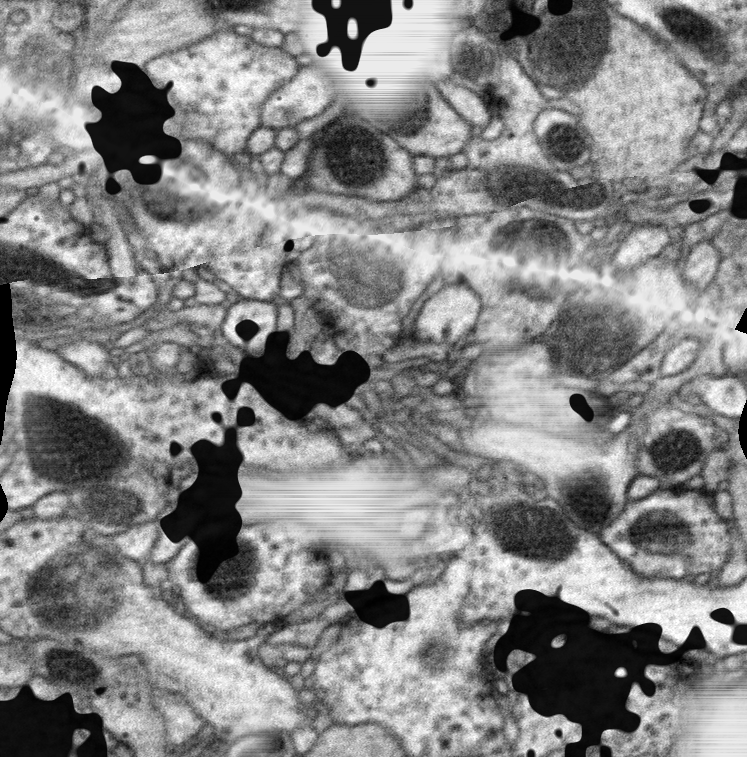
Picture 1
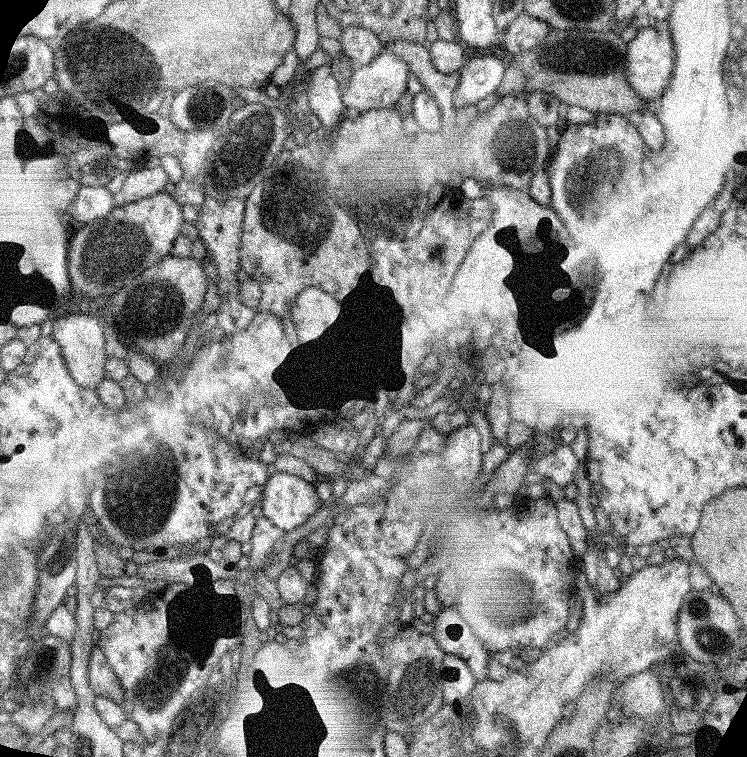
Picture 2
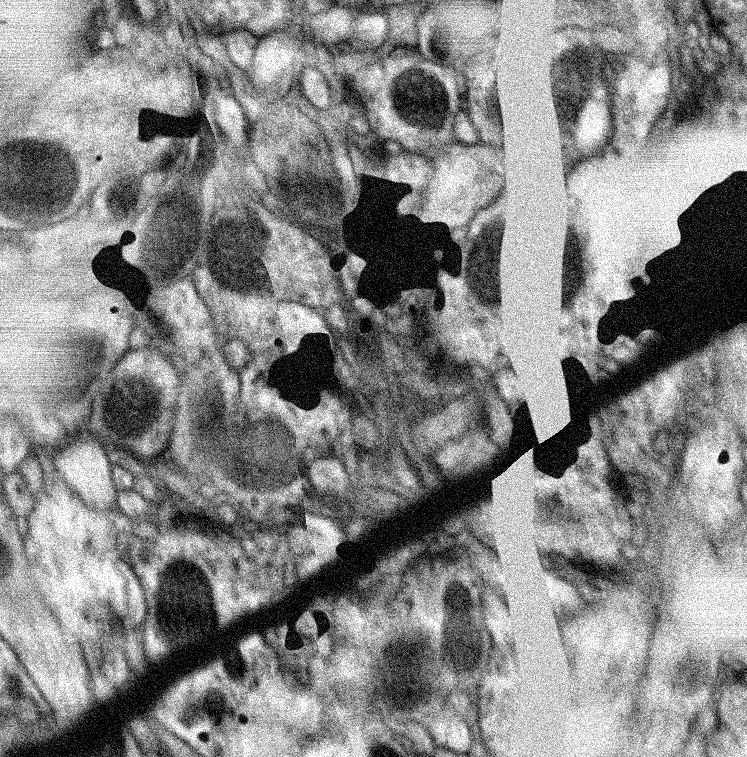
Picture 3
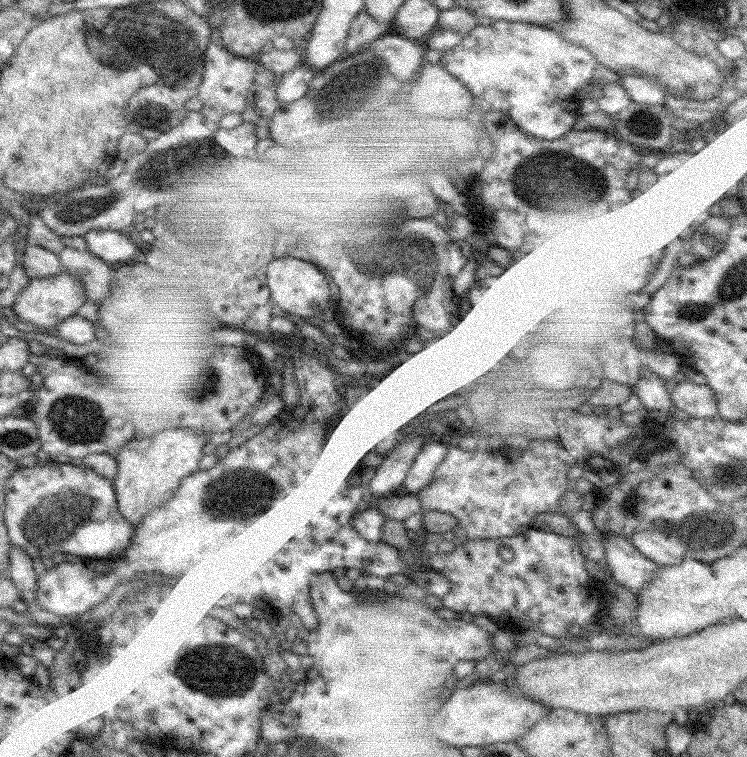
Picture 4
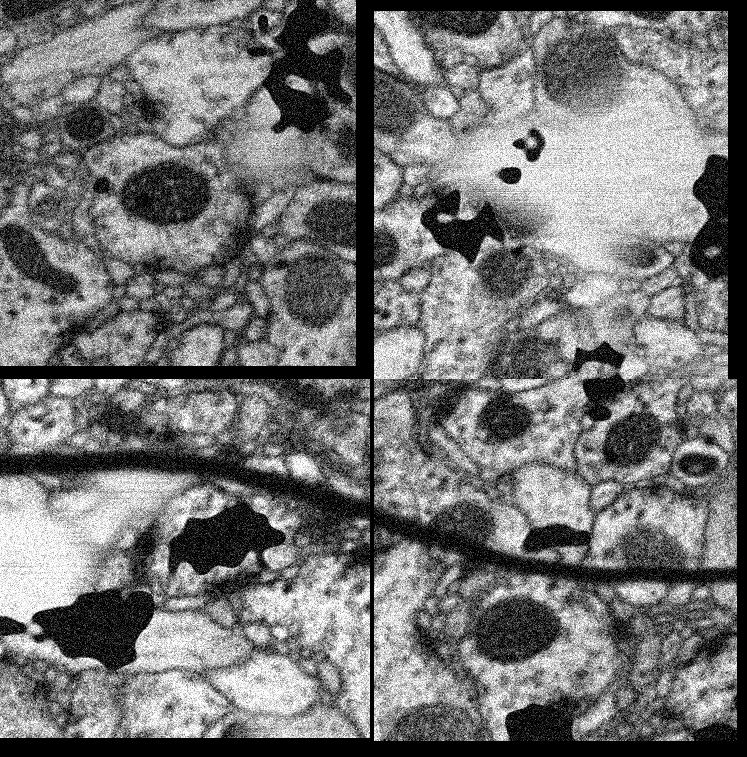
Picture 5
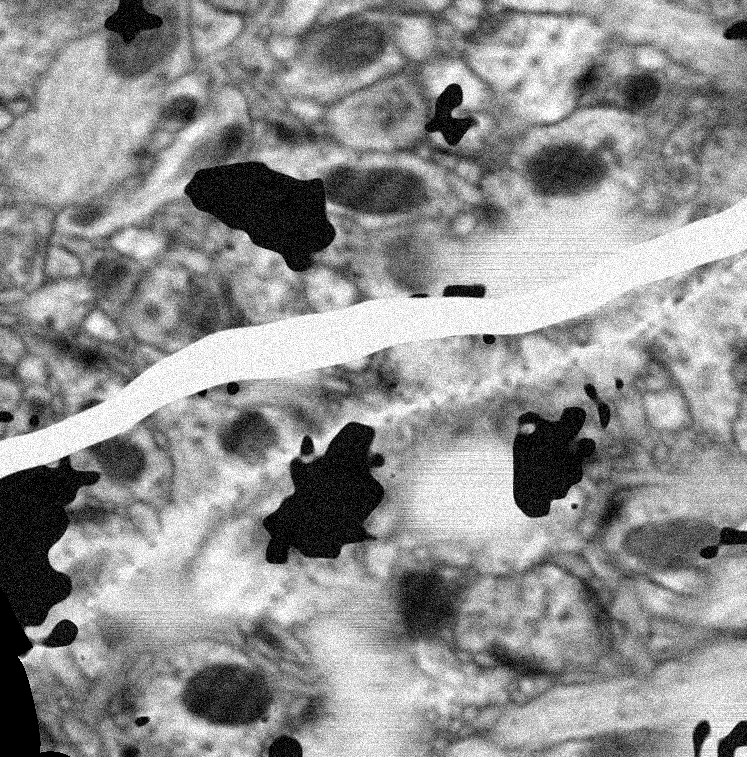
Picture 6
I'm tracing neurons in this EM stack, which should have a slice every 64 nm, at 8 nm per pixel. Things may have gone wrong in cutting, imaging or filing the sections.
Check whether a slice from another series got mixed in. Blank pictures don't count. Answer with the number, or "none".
none

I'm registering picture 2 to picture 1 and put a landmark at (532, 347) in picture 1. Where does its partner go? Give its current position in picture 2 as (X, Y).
(372, 250)

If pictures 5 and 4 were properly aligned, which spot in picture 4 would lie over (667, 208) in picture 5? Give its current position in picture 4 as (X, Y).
(38, 164)

